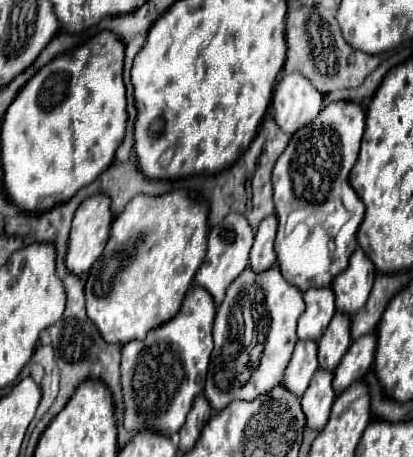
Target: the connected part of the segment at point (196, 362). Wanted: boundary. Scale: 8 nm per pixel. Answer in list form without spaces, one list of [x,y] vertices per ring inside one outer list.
[[[192,285],[182,309],[170,323],[156,327],[144,341],[130,341],[122,347],[122,391],[124,391],[124,427],[128,431],[158,431],[174,435],[182,429],[194,397],[204,389],[204,379],[212,353],[212,327],[216,305],[212,295]]]

